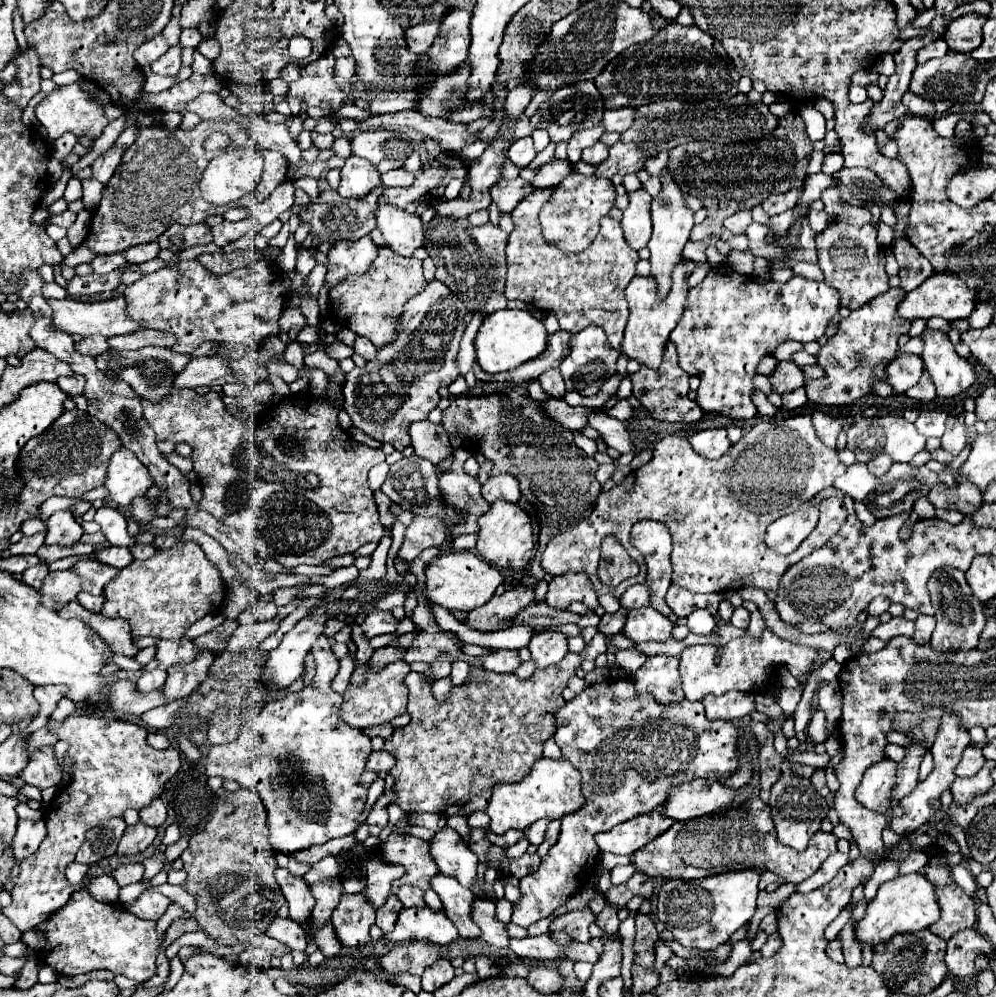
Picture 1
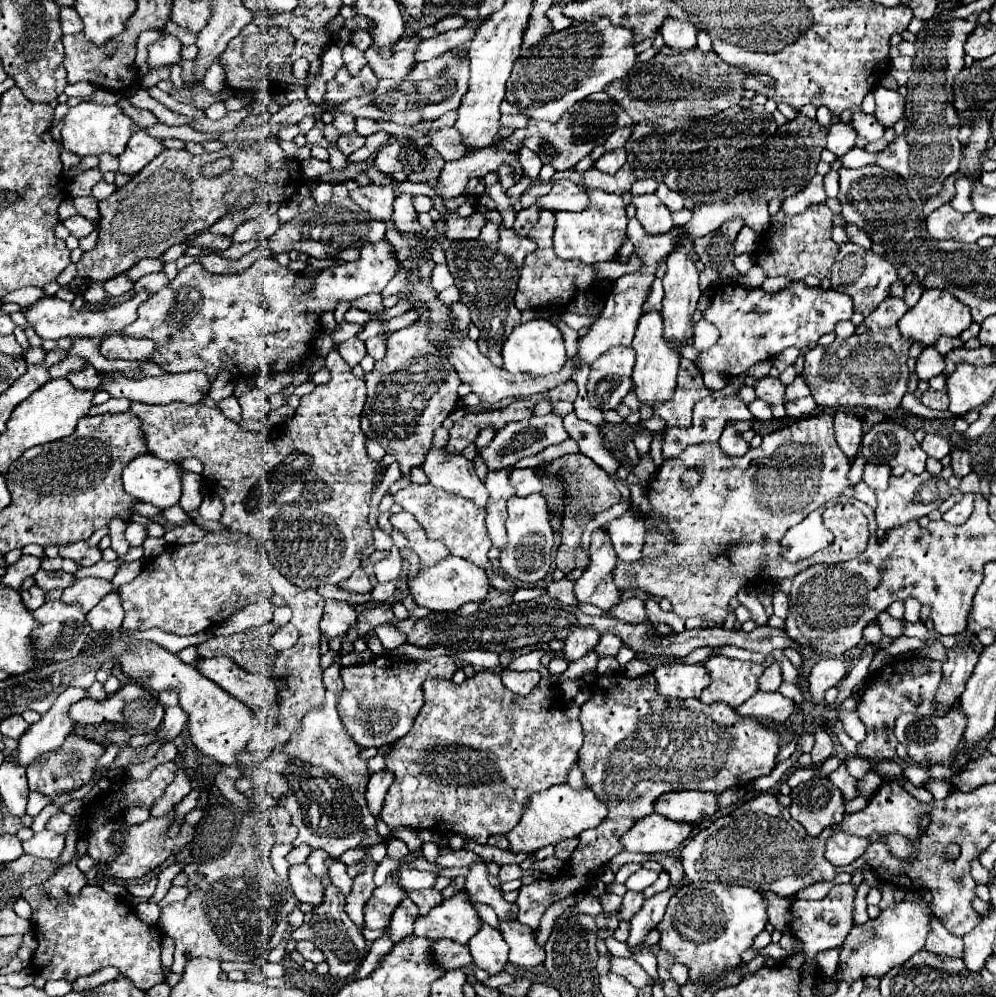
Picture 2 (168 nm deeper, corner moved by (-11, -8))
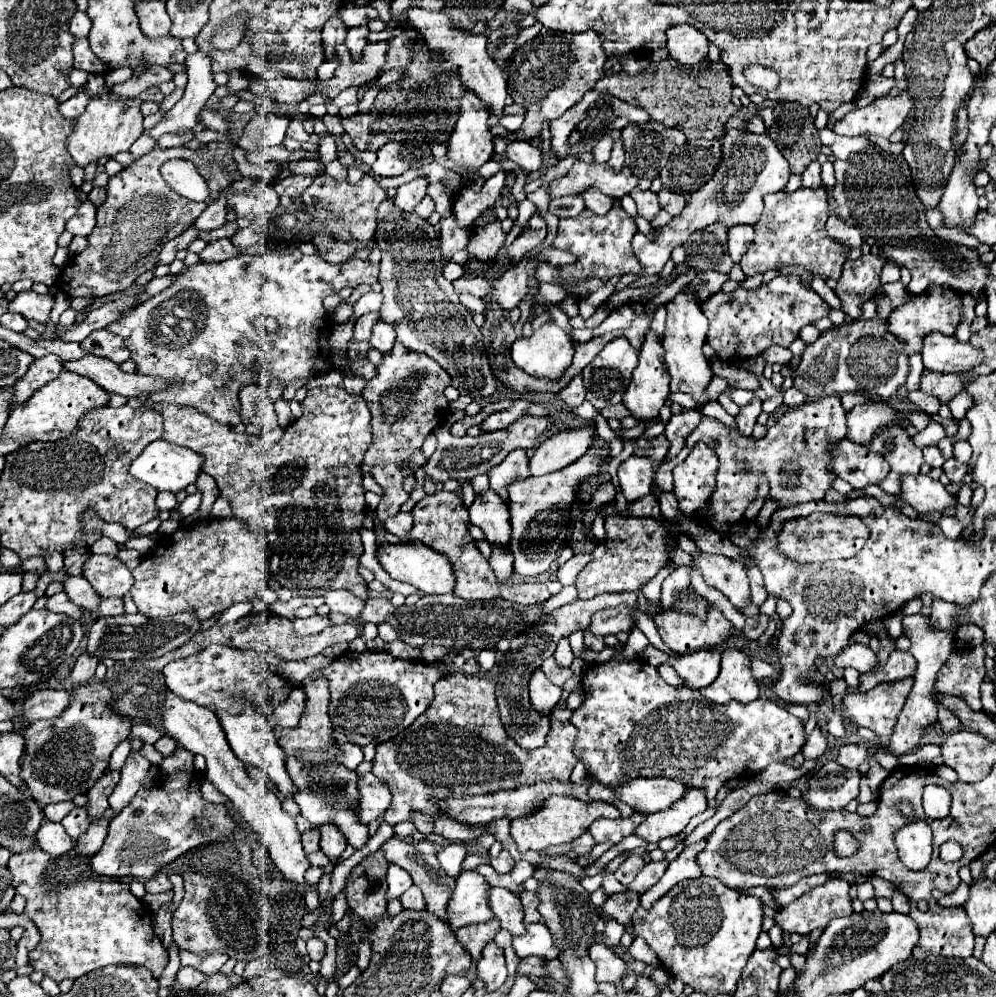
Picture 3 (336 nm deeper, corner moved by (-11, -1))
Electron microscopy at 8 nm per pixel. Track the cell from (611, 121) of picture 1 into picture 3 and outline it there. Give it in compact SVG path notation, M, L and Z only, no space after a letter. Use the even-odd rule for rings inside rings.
M605 134L605 136L593 146L593 150L591 150L593 160L595 160L595 162L607 162L607 160L609 160L609 154L611 154L613 142L615 142L615 138L613 138L611 134Z

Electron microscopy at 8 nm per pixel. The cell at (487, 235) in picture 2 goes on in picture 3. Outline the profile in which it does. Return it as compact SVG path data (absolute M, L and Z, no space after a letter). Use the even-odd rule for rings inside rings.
M495 220L491 224L485 224L485 226L477 226L473 232L471 232L471 240L469 240L469 246L467 250L479 258L481 262L489 262L491 266L497 264L497 250L503 246L505 242L505 232L501 230L501 222Z

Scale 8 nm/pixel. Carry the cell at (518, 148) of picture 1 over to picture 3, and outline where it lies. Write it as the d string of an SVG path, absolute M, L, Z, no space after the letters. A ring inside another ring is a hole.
M515 140L507 146L507 158L527 172L535 172L541 166L541 152L523 140Z

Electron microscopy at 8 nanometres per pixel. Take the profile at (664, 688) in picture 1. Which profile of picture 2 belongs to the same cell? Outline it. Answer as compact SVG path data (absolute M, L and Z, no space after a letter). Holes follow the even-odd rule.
M659 665L653 675L657 679L657 691L675 699L699 697L709 685L709 673L701 665Z

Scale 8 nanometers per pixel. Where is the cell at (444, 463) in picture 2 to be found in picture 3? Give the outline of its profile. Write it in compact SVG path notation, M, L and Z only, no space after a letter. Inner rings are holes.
M487 490L469 508L469 518L485 534L485 540L491 546L509 548L511 520L509 520L509 502L497 492Z

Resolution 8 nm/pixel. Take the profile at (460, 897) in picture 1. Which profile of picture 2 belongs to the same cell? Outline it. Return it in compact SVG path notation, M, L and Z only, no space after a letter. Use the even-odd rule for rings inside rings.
M481 923L481 929L469 939L469 951L473 957L473 963L491 975L503 971L503 965L507 963L507 943L503 941L499 929Z

